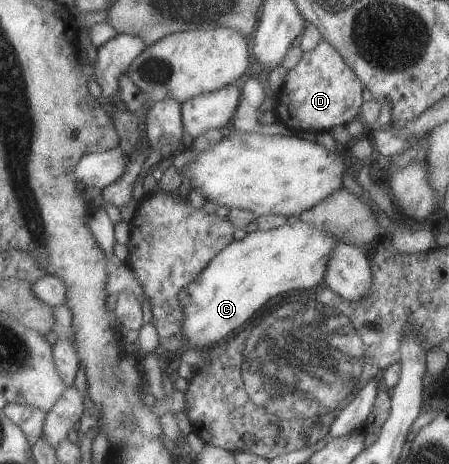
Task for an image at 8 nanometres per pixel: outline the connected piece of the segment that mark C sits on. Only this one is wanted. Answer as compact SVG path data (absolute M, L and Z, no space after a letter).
M298 221L275 229L257 229L254 233L246 233L240 241L228 243L214 255L202 273L178 293L184 315L184 343L177 347L204 351L239 331L253 317L254 311L276 295L308 290L322 284L330 253L340 242L322 227Z

